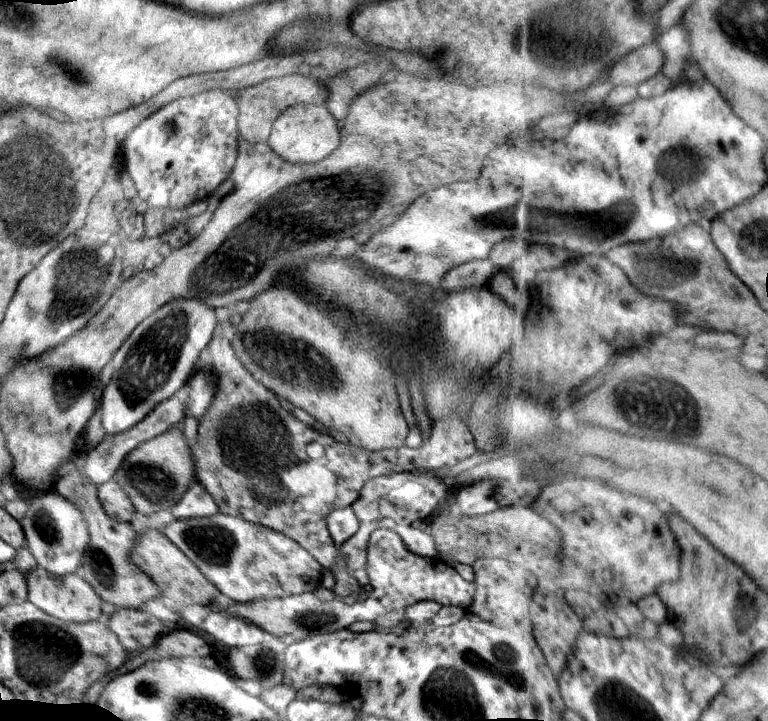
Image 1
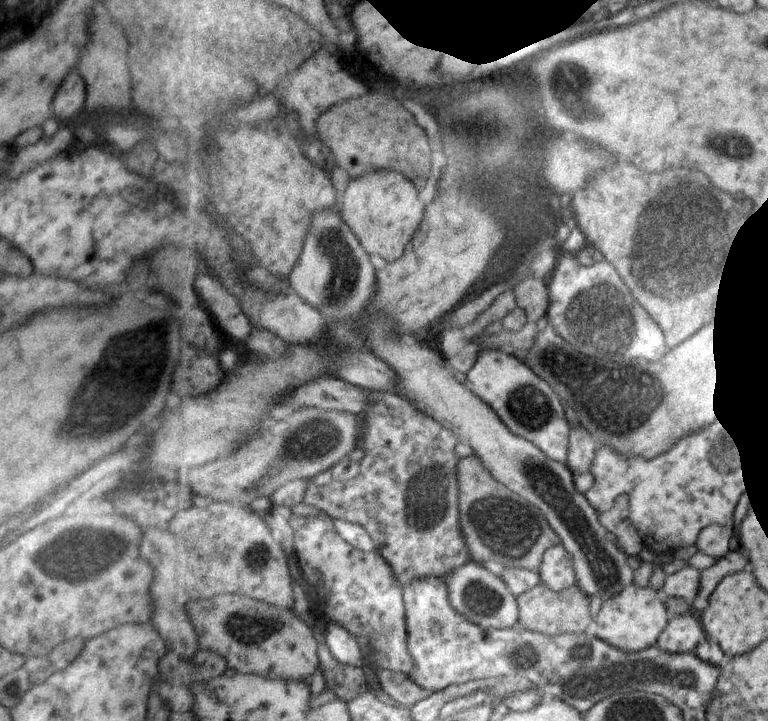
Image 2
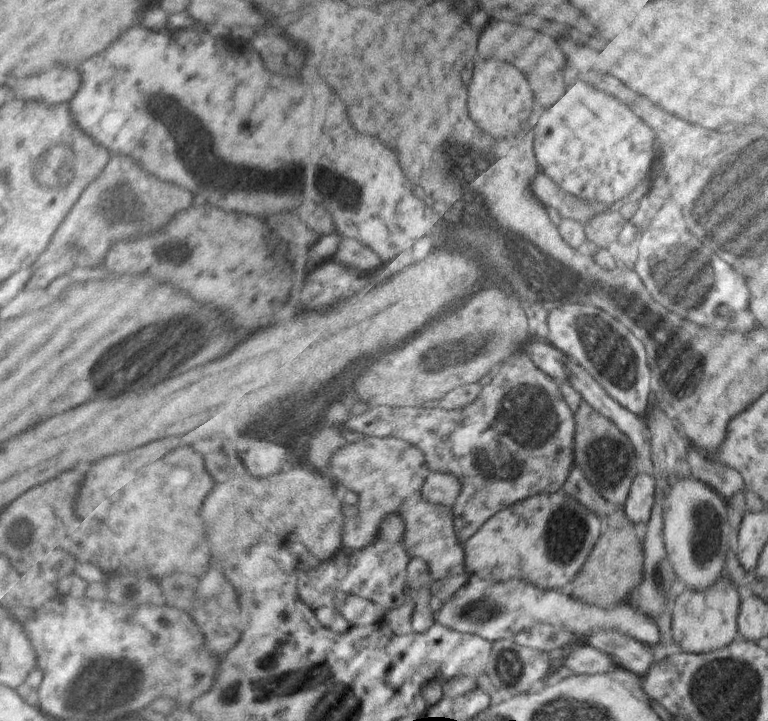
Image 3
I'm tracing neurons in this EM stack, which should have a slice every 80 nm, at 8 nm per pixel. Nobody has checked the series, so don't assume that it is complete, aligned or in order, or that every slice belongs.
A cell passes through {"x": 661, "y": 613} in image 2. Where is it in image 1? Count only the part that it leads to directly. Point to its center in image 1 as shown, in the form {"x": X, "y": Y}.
{"x": 69, "y": 598}

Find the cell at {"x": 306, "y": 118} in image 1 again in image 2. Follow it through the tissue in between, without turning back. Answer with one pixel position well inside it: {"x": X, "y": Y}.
{"x": 382, "y": 209}

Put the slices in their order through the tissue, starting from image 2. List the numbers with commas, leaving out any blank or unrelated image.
2, 3, 1

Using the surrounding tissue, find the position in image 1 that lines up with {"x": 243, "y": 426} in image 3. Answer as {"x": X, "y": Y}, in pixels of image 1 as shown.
{"x": 504, "y": 464}

